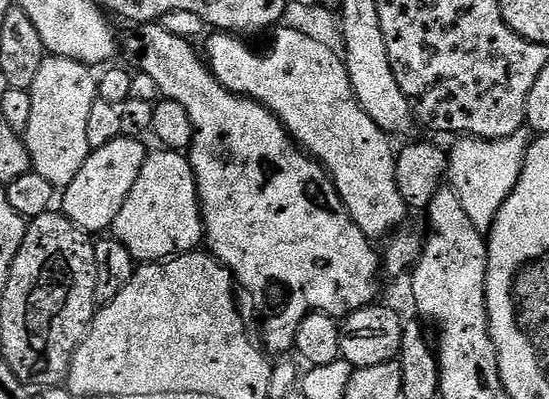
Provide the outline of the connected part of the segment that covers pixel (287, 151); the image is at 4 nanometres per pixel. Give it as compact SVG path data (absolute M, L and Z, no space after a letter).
M140 23L129 29L132 30L125 37L123 34L122 37L122 53L125 53L132 61L136 61L140 57L139 72L150 75L150 79L154 79L154 83L158 83L161 98L182 103L182 107L186 107L186 111L190 115L192 124L190 160L196 176L196 186L200 192L200 211L204 215L206 249L232 272L235 284L243 292L245 289L252 296L253 303L260 308L260 313L264 316L263 348L272 355L287 354L287 349L291 350L295 346L298 323L302 323L302 319L306 319L306 315L329 313L331 317L343 319L354 310L365 309L367 305L373 304L377 300L376 276L381 276L382 273L382 261L378 256L378 249L372 246L375 244L362 232L358 223L354 223L350 211L338 195L336 184L332 182L332 176L324 170L323 165L316 158L308 156L303 148L296 144L296 140L284 129L283 123L265 105L260 105L252 98L244 97L240 93L232 93L220 83L212 74L212 70L208 68L207 60L202 56L201 50L197 46L195 49L192 46L195 44L189 38L170 35L170 31L166 31L163 23Z

